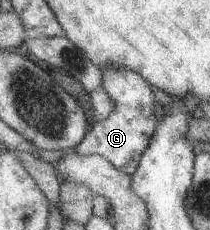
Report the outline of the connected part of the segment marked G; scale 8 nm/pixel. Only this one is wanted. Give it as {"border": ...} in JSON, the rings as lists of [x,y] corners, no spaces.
{"border":[[[105,64],[102,67],[102,87],[107,91],[114,108],[105,119],[90,125],[89,131],[81,138],[74,150],[81,155],[97,154],[107,159],[115,169],[131,176],[137,169],[142,151],[147,147],[151,134],[155,131],[157,115],[153,102],[155,98],[149,84],[134,71]]]}

